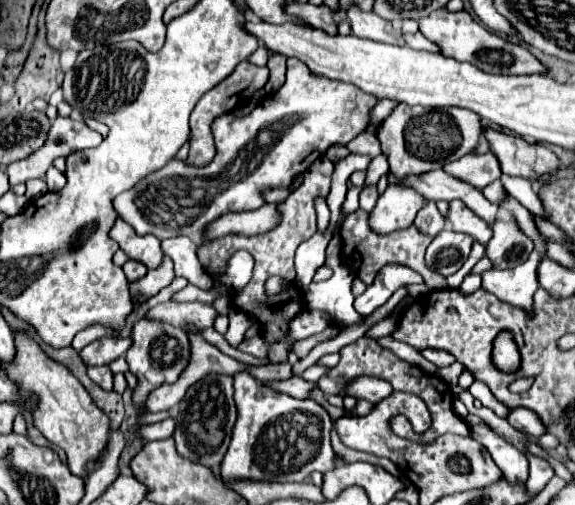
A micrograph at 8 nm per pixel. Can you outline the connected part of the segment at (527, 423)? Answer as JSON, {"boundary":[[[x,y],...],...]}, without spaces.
{"boundary":[[[515,408],[511,414],[509,414],[509,424],[527,432],[527,434],[533,434],[533,436],[543,436],[547,432],[547,426],[541,422],[541,418],[529,410],[529,408]]]}

